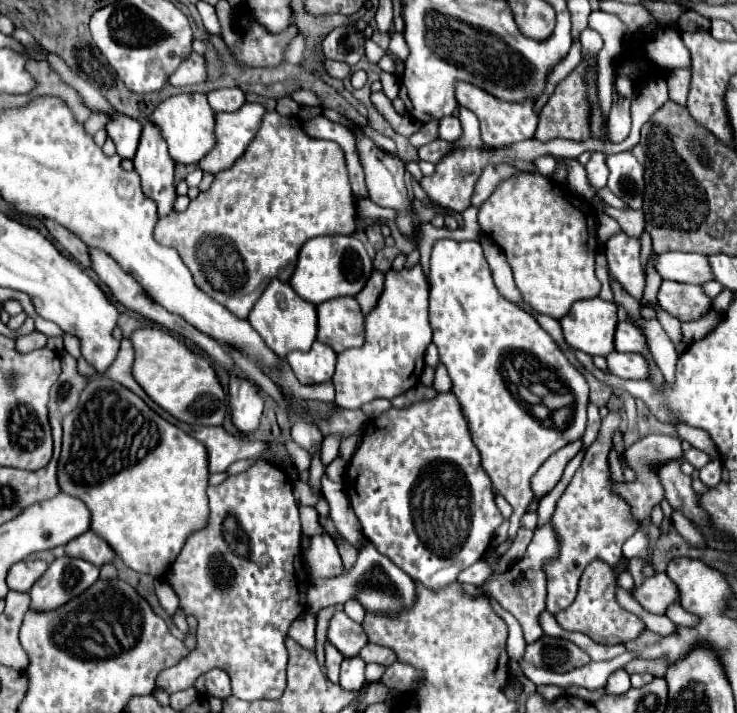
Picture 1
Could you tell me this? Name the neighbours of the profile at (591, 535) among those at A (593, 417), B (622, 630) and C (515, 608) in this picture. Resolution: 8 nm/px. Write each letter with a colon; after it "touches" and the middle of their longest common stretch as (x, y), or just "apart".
A: touches (596, 437)
B: touches (579, 580)
C: touches (549, 560)

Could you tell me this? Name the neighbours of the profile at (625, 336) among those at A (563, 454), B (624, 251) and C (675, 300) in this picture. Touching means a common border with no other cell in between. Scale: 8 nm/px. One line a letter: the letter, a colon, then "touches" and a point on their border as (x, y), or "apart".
A: apart
B: apart
C: apart

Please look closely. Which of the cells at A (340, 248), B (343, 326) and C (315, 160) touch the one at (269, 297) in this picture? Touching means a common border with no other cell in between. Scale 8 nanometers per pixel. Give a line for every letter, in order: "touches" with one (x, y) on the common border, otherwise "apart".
A: touches (300, 295)
B: touches (317, 322)
C: touches (263, 291)

